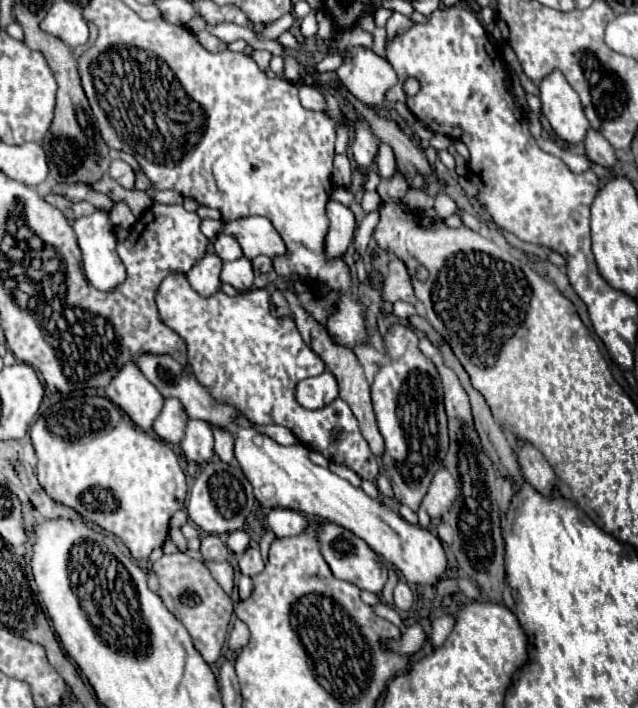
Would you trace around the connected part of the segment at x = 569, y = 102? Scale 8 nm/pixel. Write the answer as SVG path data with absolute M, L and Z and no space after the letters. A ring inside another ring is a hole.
M554 70L540 82L540 102L552 130L566 142L582 142L590 122L584 116L582 104L564 74Z

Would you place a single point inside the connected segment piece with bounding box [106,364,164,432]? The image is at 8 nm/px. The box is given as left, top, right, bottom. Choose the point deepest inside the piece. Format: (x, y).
(130, 390)

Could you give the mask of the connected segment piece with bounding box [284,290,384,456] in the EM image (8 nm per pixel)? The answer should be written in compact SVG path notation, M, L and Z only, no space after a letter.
M284 290L284 296L286 296L286 300L288 300L290 312L292 312L294 320L296 320L296 326L298 326L298 330L300 330L304 342L326 362L326 368L336 376L338 386L340 386L340 398L342 398L344 402L348 402L350 410L352 410L354 416L358 418L362 436L366 438L366 442L368 442L372 454L374 454L374 456L382 456L382 452L384 452L384 438L382 438L382 434L378 432L378 424L376 424L376 418L374 418L374 410L372 410L372 402L370 402L370 386L368 386L366 376L364 376L364 366L360 364L360 360L356 358L356 354L354 354L348 346L336 344L336 342L330 338L328 330L326 330L322 324L318 324L318 322L304 310L304 306L300 304L296 292Z

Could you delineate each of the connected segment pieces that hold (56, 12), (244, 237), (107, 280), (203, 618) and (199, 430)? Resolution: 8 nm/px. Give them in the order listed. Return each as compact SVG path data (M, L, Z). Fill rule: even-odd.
M56 2L46 18L40 22L40 28L56 38L60 38L70 48L88 42L88 24L82 12L70 2Z
M250 216L234 222L224 222L222 232L230 232L238 238L246 258L256 258L258 254L276 258L286 254L286 244L268 218Z
M96 210L90 216L82 216L82 218L74 220L72 228L78 236L78 246L80 246L82 258L84 258L84 270L86 270L86 276L92 282L92 286L96 286L102 292L112 292L114 288L118 288L126 280L126 268L116 254L118 238L116 238L114 226L108 220L108 212Z
M176 552L164 554L160 560L152 562L152 572L156 572L160 582L160 598L166 608L186 626L188 634L192 636L194 648L202 654L204 662L212 664L220 658L222 646L228 636L228 622L232 616L232 600L220 588L220 584L212 578L208 568L190 556Z
M188 420L186 436L180 446L188 460L196 464L210 462L214 456L214 436L212 436L210 424L202 420Z

